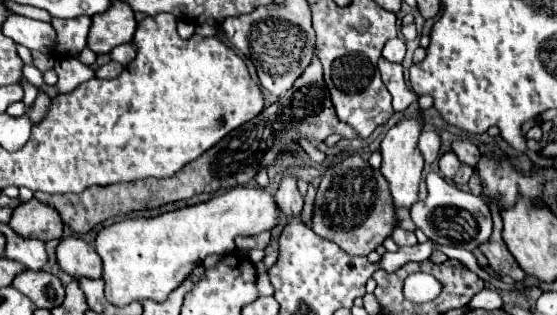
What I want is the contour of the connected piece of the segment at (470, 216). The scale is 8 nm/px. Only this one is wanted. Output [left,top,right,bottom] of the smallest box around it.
[410,172,492,250]

